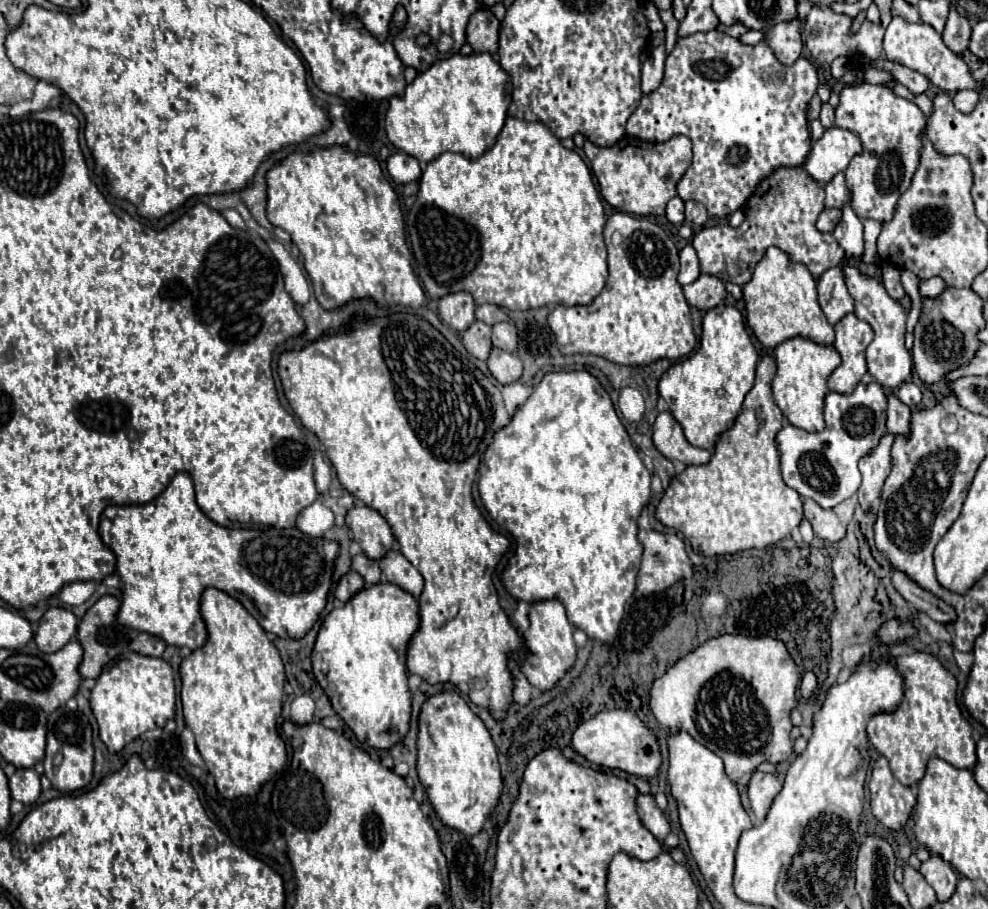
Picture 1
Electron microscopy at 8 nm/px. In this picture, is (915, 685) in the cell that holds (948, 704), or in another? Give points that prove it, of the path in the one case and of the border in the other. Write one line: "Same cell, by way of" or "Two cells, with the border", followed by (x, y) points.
Same cell, by way of (929, 700)

